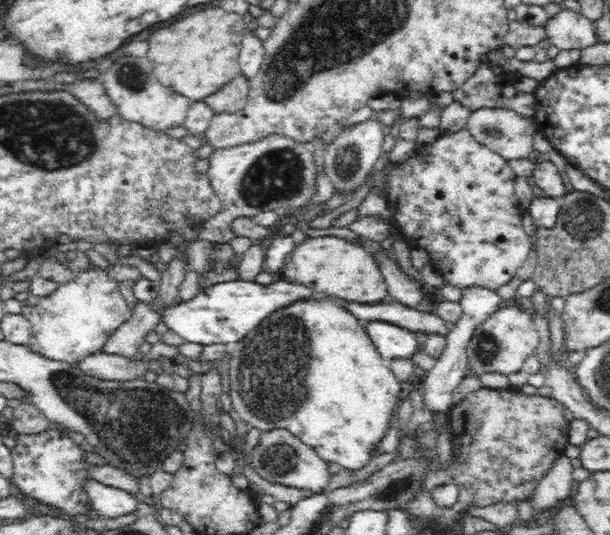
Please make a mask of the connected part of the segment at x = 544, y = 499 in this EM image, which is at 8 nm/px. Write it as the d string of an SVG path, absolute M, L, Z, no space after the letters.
M561 454L553 461L553 466L537 482L537 487L532 495L535 512L552 509L553 506L557 506L556 502L571 497L574 481L571 476L572 471L570 458L565 455Z

